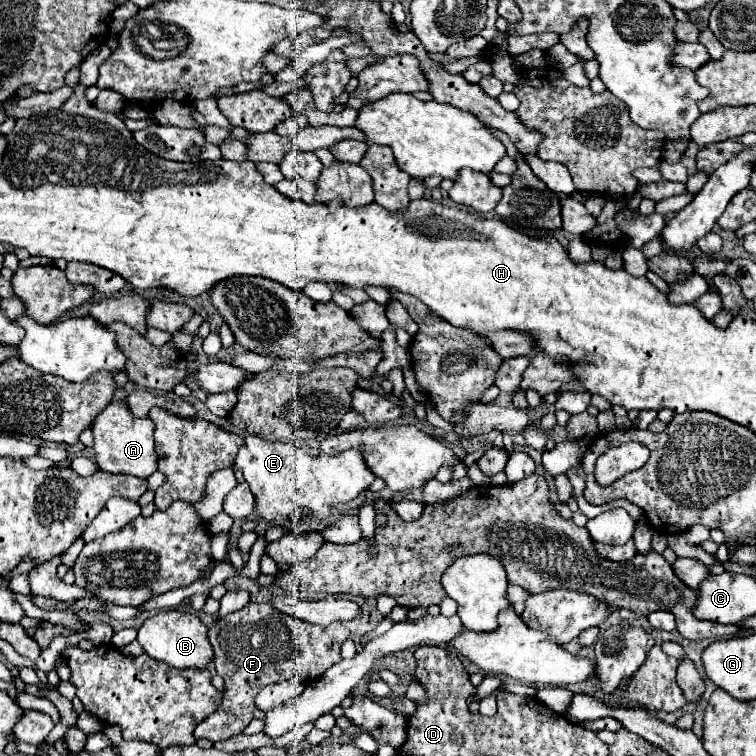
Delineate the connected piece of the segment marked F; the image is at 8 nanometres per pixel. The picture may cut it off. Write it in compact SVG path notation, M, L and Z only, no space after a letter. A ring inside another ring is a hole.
M250 602L242 610L216 620L208 630L208 640L214 650L212 662L216 666L216 672L226 682L226 690L218 712L210 714L196 726L194 738L220 742L242 734L252 718L264 718L264 712L254 704L256 694L264 686L290 680L292 676L306 684L318 682L332 664L342 660L340 644L348 636L350 630L342 622L332 622L332 626L316 626L286 616L274 610L270 604L256 602Z

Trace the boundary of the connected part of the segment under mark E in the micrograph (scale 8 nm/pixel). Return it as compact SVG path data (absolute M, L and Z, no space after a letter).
M252 434L246 436L238 450L236 468L244 472L244 480L250 484L250 490L256 496L256 518L268 522L282 518L300 522L306 512L314 512L318 518L324 518L330 514L332 506L356 498L376 478L364 464L360 448L352 448L336 456L310 456L296 444L270 442Z

